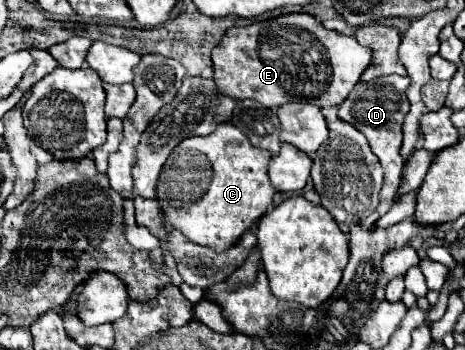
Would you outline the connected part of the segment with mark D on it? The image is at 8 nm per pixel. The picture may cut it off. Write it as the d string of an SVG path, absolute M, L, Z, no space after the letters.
M387 75L377 79L377 85L367 85L365 91L353 95L349 95L341 105L339 105L339 119L347 121L349 125L353 125L357 131L361 131L367 139L369 145L373 149L373 153L379 157L383 169L385 169L385 183L379 195L379 207L373 215L369 215L369 219L361 221L361 227L369 229L381 215L385 215L397 197L397 189L399 189L399 179L403 173L403 165L405 161L399 155L399 147L401 147L401 123L409 111L409 99L405 95L407 87L409 87L411 79L409 77L401 77L401 75Z

